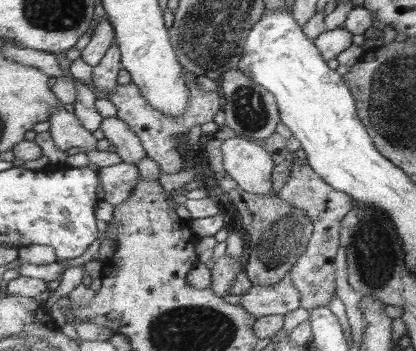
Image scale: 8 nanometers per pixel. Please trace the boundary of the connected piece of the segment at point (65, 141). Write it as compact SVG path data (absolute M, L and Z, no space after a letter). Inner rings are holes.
M65 106L52 110L49 123L48 130L62 151L70 147L85 147L87 151L96 149L98 138L82 125L75 112L68 111Z

